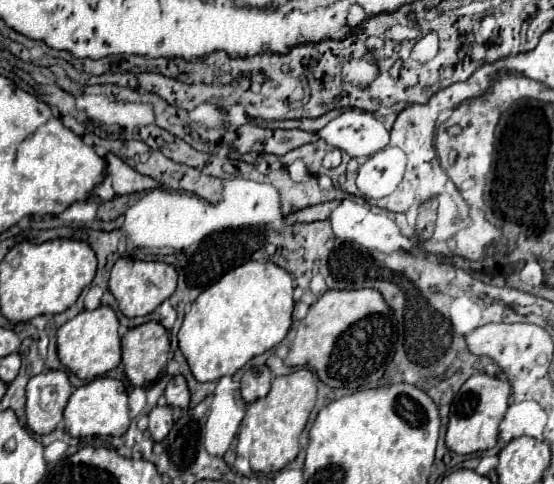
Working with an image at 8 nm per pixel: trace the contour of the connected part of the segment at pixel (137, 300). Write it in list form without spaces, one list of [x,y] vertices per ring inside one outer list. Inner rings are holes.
[[[120,258],[110,272],[110,292],[118,300],[118,308],[124,316],[146,316],[154,312],[166,298],[170,298],[176,290],[176,270],[164,262],[142,262]]]

